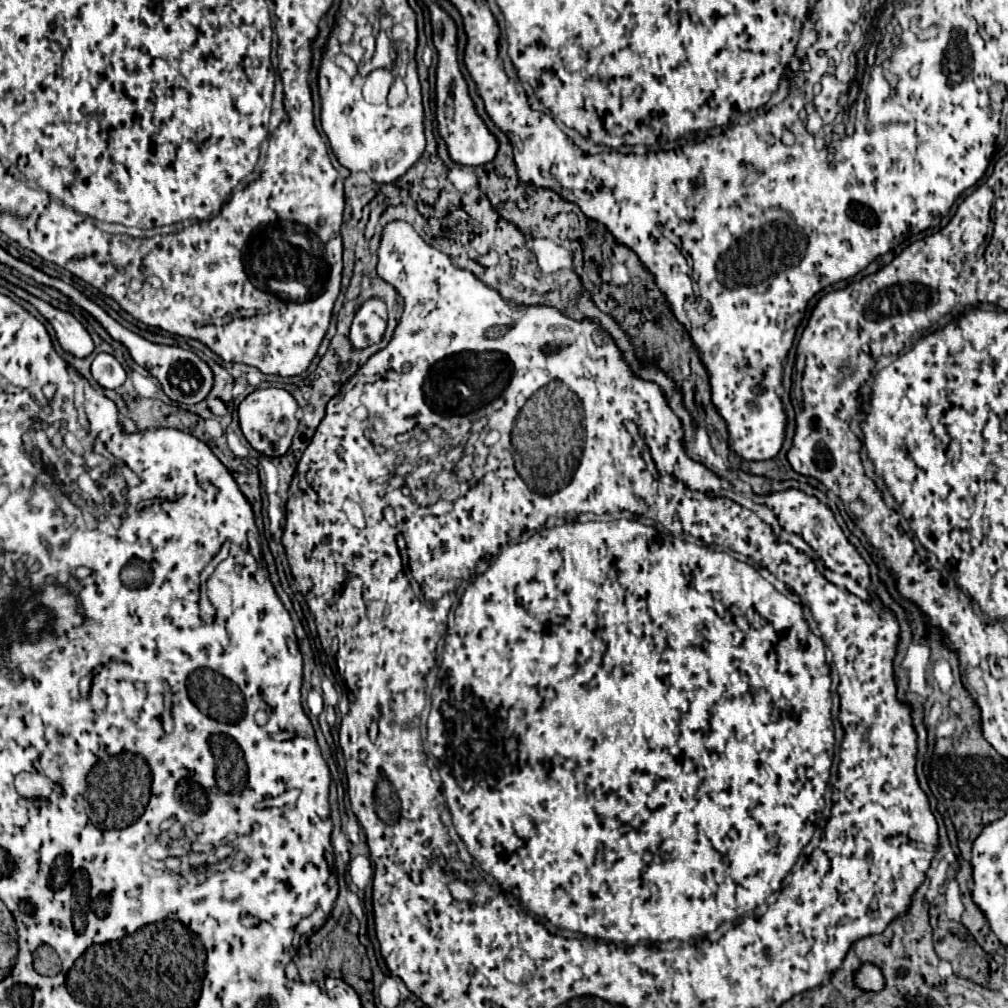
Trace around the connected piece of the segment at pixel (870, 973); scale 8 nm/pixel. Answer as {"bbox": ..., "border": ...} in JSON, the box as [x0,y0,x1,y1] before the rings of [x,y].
{"bbox":[854,963,884,995],"border":[[[862,963],[860,969],[854,973],[854,987],[858,987],[862,993],[878,995],[884,989],[884,985],[884,975],[874,963]]]}

